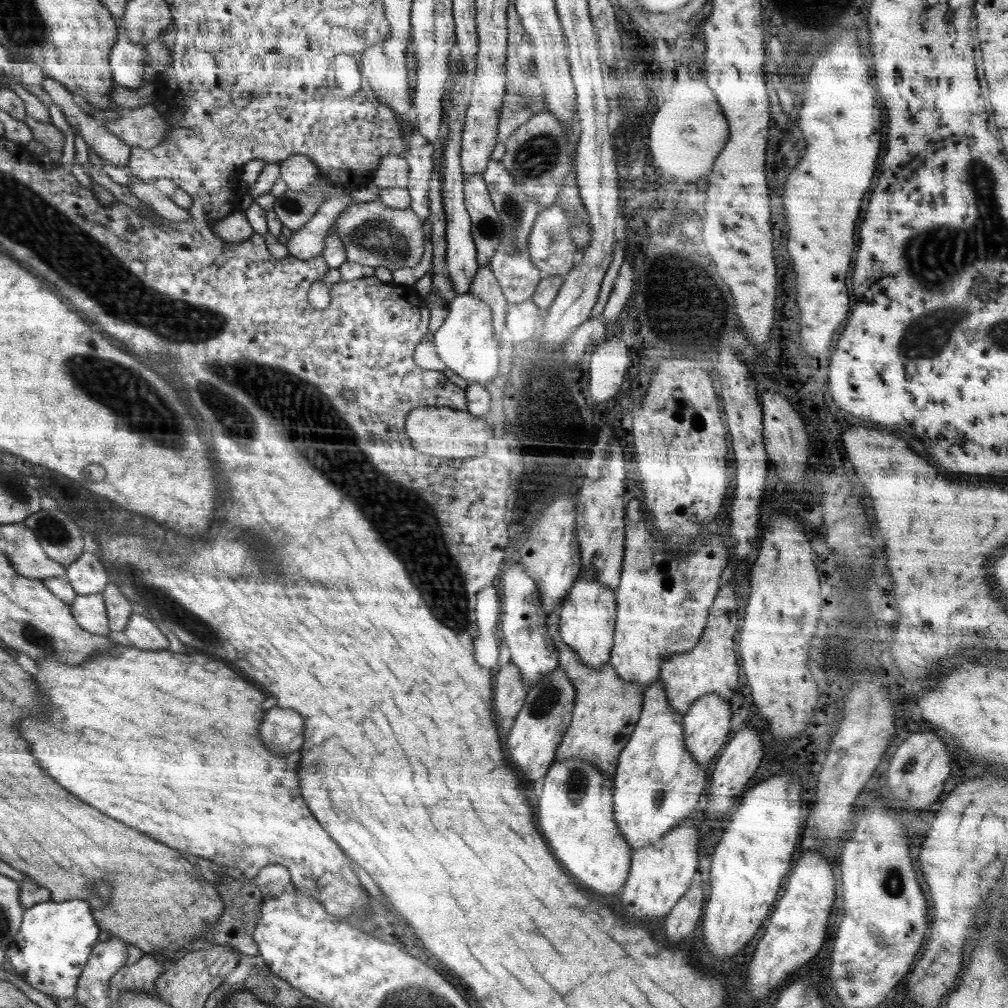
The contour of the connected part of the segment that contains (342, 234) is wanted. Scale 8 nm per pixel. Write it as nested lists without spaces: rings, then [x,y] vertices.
[[[362,202],[348,206],[336,220],[336,235],[342,240],[348,262],[362,266],[387,268],[389,271],[414,267],[421,261],[425,242],[423,222],[411,210],[399,210],[375,202]]]

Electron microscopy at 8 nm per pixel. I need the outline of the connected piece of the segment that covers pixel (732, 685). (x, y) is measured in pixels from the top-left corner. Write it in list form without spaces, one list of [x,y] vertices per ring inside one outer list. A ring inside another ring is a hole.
[[[726,584],[718,590],[716,600],[709,610],[704,632],[694,648],[685,653],[674,653],[661,664],[659,678],[674,712],[686,714],[690,705],[704,694],[716,694],[725,701],[734,696],[734,690],[738,690],[738,662],[736,652],[732,649],[734,634],[738,628],[736,622],[738,616],[734,586]]]

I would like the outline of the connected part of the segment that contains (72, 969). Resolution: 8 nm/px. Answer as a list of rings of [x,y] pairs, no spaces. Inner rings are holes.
[[[78,898],[64,902],[50,900],[25,909],[20,930],[4,951],[13,972],[32,988],[51,998],[72,998],[100,936],[101,927],[88,902]]]

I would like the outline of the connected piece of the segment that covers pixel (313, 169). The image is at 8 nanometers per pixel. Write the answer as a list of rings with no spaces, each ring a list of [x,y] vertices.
[[[294,154],[279,162],[279,169],[279,177],[294,192],[301,190],[307,192],[311,184],[320,177],[318,167],[308,157],[301,154]]]

